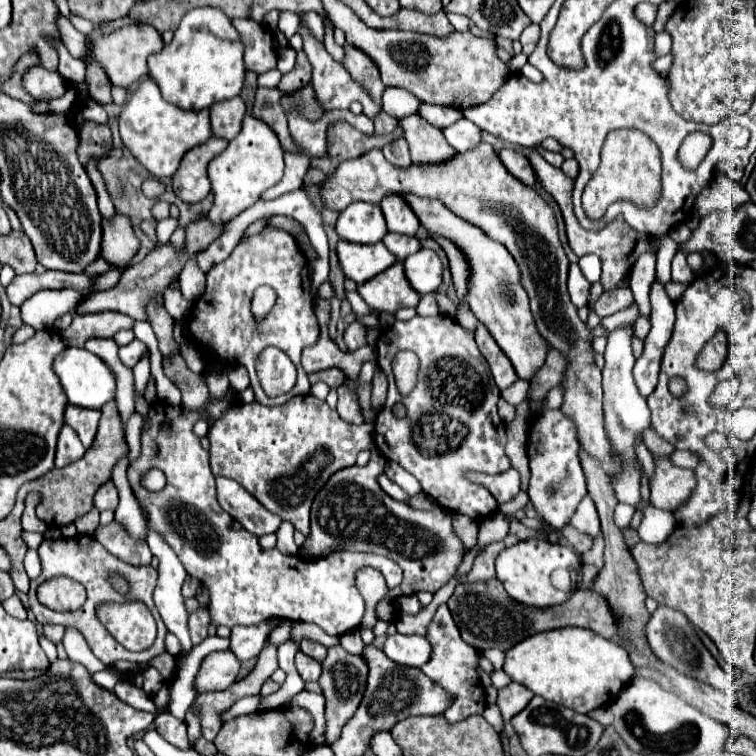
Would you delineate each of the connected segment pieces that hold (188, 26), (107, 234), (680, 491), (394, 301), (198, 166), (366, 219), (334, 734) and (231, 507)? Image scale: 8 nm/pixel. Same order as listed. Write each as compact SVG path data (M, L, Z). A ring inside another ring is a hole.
M215 7L193 9L179 23L175 37L159 53L149 57L149 75L159 85L165 101L185 111L207 109L205 103L233 99L241 93L245 81L243 43L231 25L231 19Z
M117 215L113 223L103 219L103 243L101 257L107 259L113 267L125 267L139 249L139 239L133 233L131 221Z
M669 459L655 461L655 475L651 479L651 505L675 511L683 499L695 489L697 481L691 469L673 467Z
M395 263L377 277L357 287L363 301L375 311L397 313L403 307L417 307L419 295L411 289L409 281L405 281L403 265Z
M211 137L207 143L197 145L185 153L179 169L173 175L173 191L181 201L199 203L209 195L211 185L207 177L207 163L217 157L225 147L225 139Z
M351 203L345 211L339 213L335 231L343 241L371 245L385 237L387 227L379 205Z
M341 645L329 647L327 659L323 661L323 673L319 677L319 685L323 689L323 697L325 697L325 703L327 703L325 719L327 719L327 739L329 739L329 745L339 739L345 721L359 707L359 703L363 699L363 693L365 693L365 685L367 685L367 673L369 673L369 667L367 667L363 657L347 653Z
M217 477L217 497L221 507L233 515L249 533L261 537L267 533L275 533L281 525L281 517L265 511L257 499L247 493L237 481L227 477Z

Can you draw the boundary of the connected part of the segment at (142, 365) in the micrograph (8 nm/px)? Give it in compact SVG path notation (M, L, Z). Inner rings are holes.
M145 351L145 355L141 357L141 361L133 367L133 375L135 375L135 387L137 391L143 395L143 389L145 389L145 383L149 379L149 351Z

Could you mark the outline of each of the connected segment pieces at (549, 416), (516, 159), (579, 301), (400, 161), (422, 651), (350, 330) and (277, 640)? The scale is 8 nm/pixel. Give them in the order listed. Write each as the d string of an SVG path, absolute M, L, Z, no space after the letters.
M539 409L529 425L529 463L531 463L529 497L539 517L547 525L553 525L557 529L569 523L579 501L587 493L577 451L579 451L579 439L573 421L565 417L559 409L557 411Z
M501 149L501 151L497 151L497 155L501 155L501 163L505 163L505 169L515 179L521 179L521 183L525 183L525 185L535 185L535 173L533 173L527 157L521 151Z
M577 263L569 265L569 283L567 285L569 285L569 295L571 295L571 301L575 303L575 307L587 305L591 283L583 277L581 269L577 267Z
M403 137L393 139L391 143L387 143L383 147L383 155L385 155L385 159L389 163L393 163L397 167L411 167L411 163L413 163L411 155L409 155L409 147L407 147L407 143L405 143Z
M389 635L383 653L405 667L423 667L431 659L431 643L419 635Z
M353 321L353 323L345 329L345 333L343 333L343 341L345 341L345 345L347 345L349 351L355 351L355 349L367 345L365 327L363 327L359 321Z
M283 621L277 629L271 631L271 635L269 635L269 639L265 641L265 645L275 645L275 647L279 647L281 643L285 643L285 641L289 639L289 631L291 631L291 621Z

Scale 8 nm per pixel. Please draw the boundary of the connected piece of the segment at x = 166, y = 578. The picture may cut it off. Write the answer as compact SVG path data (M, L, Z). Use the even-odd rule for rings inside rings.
M151 529L149 531L149 537L147 537L147 543L151 545L151 553L155 557L159 557L159 581L157 581L157 587L155 587L155 593L153 593L153 599L155 599L155 605L167 625L167 629L171 633L177 635L179 643L181 643L181 651L179 655L183 653L189 653L191 649L191 639L189 639L189 631L187 631L187 611L185 611L185 605L183 605L183 595L181 595L181 585L187 577L181 561L177 559L177 555L173 553L173 549Z

